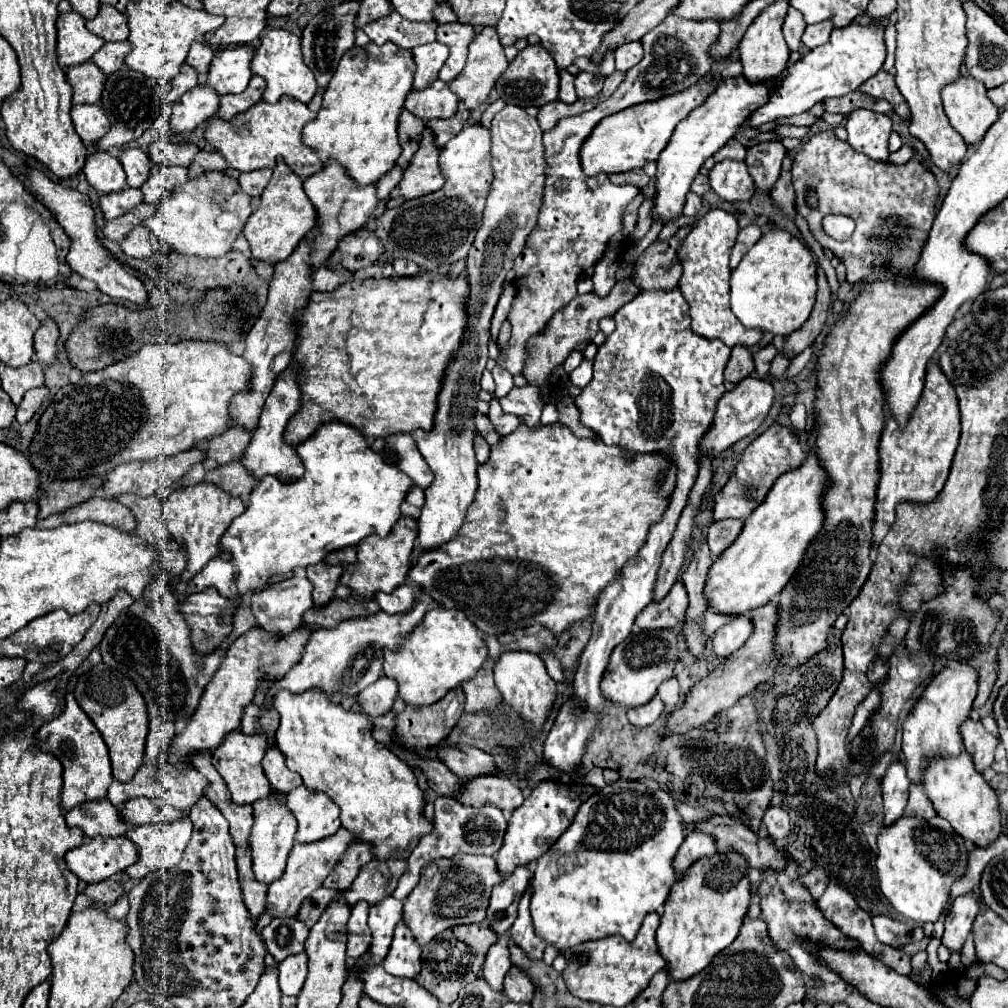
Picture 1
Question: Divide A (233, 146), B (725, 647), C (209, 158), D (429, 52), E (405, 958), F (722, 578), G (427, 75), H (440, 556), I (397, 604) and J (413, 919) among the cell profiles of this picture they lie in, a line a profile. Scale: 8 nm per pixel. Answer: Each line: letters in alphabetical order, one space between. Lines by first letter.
A
B
C
D G
E
F
H
I
J

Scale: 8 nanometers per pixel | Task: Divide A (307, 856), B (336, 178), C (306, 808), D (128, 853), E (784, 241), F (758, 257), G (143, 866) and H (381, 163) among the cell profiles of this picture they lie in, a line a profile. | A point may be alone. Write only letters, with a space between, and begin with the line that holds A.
A
B
C
D
E F
G
H

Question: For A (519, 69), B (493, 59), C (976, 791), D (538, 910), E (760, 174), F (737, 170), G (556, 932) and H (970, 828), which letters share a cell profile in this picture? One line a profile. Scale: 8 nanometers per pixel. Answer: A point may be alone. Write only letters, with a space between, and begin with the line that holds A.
A
B
C H
D G
E
F

